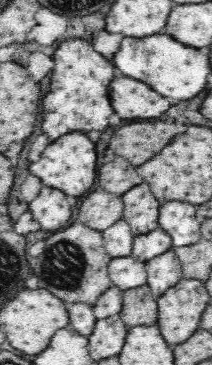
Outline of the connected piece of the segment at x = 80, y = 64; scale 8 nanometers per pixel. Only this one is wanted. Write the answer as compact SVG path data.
M71 39L60 43L53 55L54 70L50 76L50 90L42 100L44 120L42 130L48 134L50 144L60 136L76 130L76 132L92 132L106 130L108 116L112 114L112 106L108 100L108 86L114 78L114 66L104 55L94 50L93 44L84 39Z

